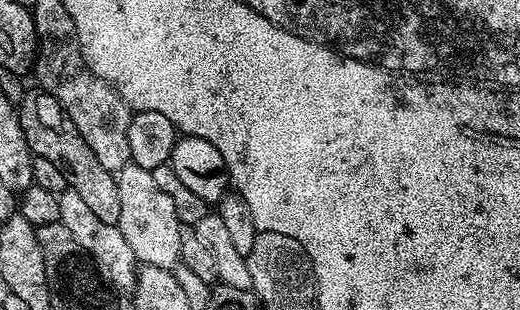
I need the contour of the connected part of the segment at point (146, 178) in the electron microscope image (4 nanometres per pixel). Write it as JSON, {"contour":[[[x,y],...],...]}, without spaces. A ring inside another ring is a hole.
{"contour":[[[129,164],[121,167],[121,171],[115,174],[117,192],[121,198],[121,215],[119,216],[119,230],[121,235],[125,235],[129,248],[133,250],[136,262],[139,265],[152,265],[153,267],[165,267],[174,270],[180,264],[181,255],[181,222],[177,219],[177,210],[173,207],[173,202],[161,187],[157,187],[157,182],[153,180],[150,169],[137,167]]]}

